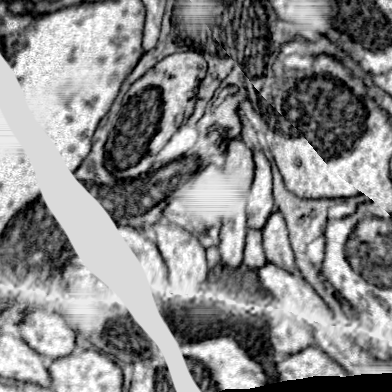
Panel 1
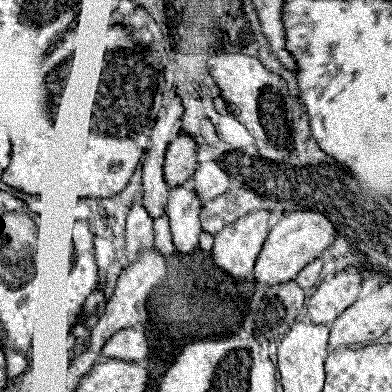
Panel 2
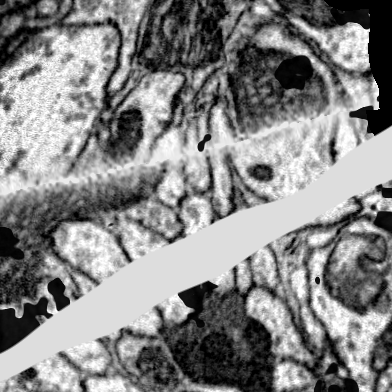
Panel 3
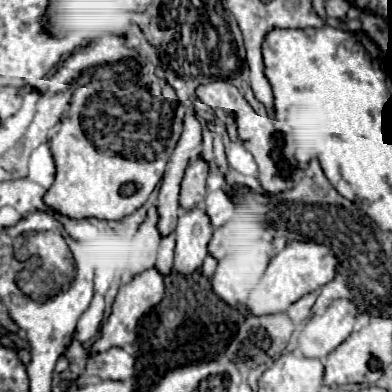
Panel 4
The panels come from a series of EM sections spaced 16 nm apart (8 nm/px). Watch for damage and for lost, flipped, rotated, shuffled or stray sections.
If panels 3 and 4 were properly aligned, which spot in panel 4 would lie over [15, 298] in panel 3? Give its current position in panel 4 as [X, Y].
[373, 317]

